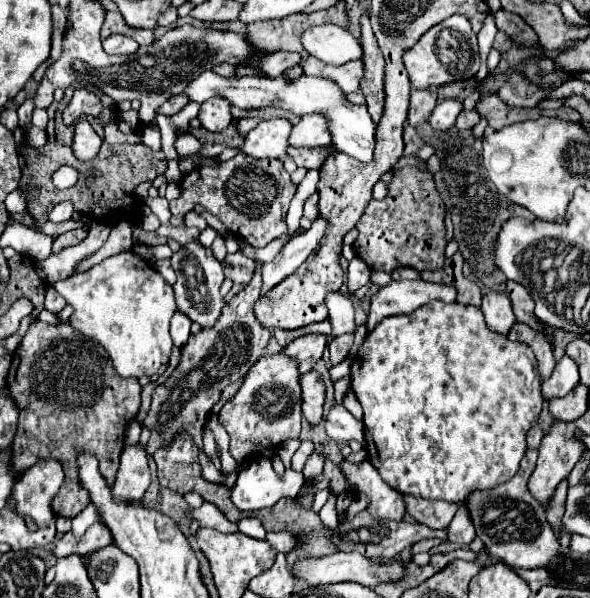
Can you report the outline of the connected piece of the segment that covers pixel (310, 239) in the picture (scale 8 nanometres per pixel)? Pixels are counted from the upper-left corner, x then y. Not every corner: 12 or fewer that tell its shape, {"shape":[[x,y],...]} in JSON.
{"shape":[[318,217],[264,265],[262,295],[292,275],[330,225]]}

